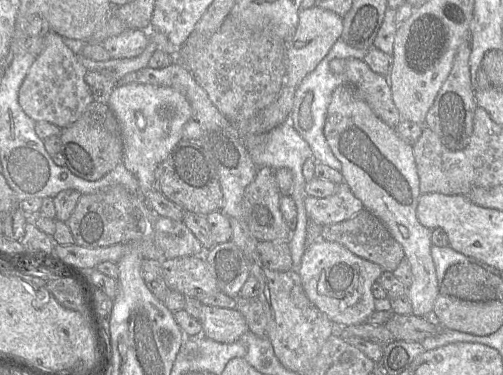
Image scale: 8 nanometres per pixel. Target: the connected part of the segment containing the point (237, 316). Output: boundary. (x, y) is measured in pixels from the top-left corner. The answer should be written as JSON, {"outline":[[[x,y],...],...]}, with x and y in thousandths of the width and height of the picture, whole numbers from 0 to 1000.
{"outline":[[[404,813],[402,891],[435,915],[463,915],[495,880],[483,840],[469,824]]]}

